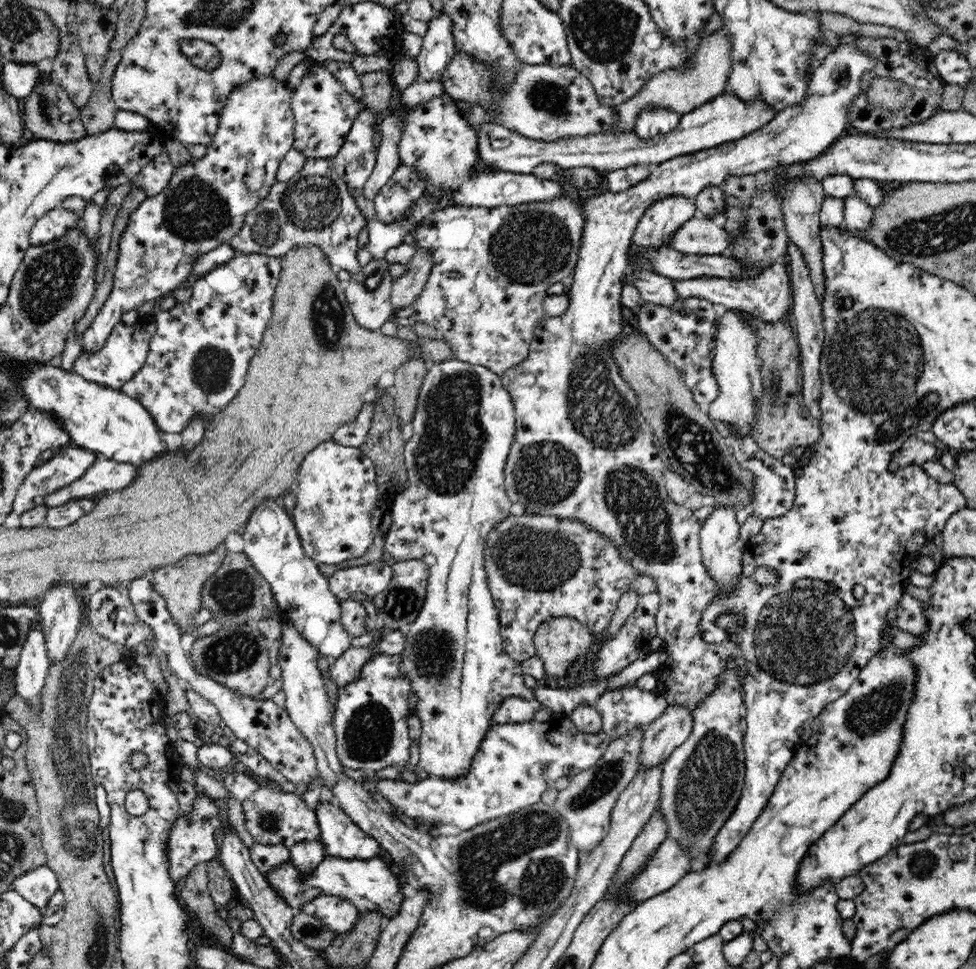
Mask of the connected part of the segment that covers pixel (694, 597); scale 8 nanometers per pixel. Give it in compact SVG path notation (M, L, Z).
M848 35L842 36L841 43L820 63L817 69L813 70L811 80L809 82L808 90L806 90L806 96L800 104L794 104L788 108L784 108L780 112L775 114L775 117L770 123L765 124L764 127L758 129L757 131L751 132L749 135L742 137L741 139L735 140L734 142L720 144L720 146L706 149L705 151L698 151L689 155L677 156L673 160L658 164L651 167L651 173L638 184L630 186L630 188L624 190L624 192L610 192L598 193L594 197L588 197L585 202L581 203L582 206L582 217L584 217L584 228L582 228L582 238L580 248L578 250L578 262L574 268L574 278L572 282L572 287L570 290L569 305L566 312L563 312L562 316L545 316L540 320L538 326L535 328L534 338L531 340L529 346L528 356L522 361L510 369L507 374L511 380L504 378L502 382L506 384L506 391L512 397L514 404L514 409L516 412L516 435L512 447L509 450L509 455L505 464L505 487L508 497L512 503L522 504L524 506L524 511L528 515L540 515L540 516L556 516L560 518L570 518L578 519L582 523L586 523L588 527L594 529L594 531L608 537L610 542L614 543L622 555L624 561L628 561L628 564L632 565L636 571L638 571L638 576L642 573L644 575L650 575L652 579L656 579L656 585L658 585L658 594L660 597L659 609L656 614L656 632L662 640L664 640L662 650L668 655L668 660L660 664L660 667L654 671L654 676L656 678L655 691L662 695L670 706L674 705L684 705L684 707L689 708L691 711L694 708L698 708L698 704L702 702L710 694L714 692L714 688L718 688L718 684L722 684L722 672L726 670L726 664L733 666L739 680L744 682L744 678L749 673L746 658L744 658L744 653L740 649L739 644L736 644L736 648L732 648L732 644L706 644L706 640L701 635L699 631L699 622L704 612L705 608L710 604L710 601L716 596L716 588L718 585L714 583L712 575L706 574L706 567L702 564L702 555L700 552L700 531L705 520L714 510L716 506L702 506L699 510L692 511L690 508L685 506L680 506L678 503L674 503L668 496L667 487L665 486L665 471L666 468L664 463L662 463L662 458L659 455L659 451L654 445L653 431L648 424L648 421L642 416L639 405L638 398L636 397L635 391L633 390L624 379L622 379L622 374L620 374L620 369L616 365L614 357L611 355L611 348L613 347L614 341L620 336L626 333L631 328L631 316L624 310L624 306L621 305L621 292L623 289L622 284L622 274L627 270L629 266L628 260L628 250L631 246L631 240L633 238L634 231L636 230L637 224L640 222L640 218L644 216L647 208L650 208L650 204L658 202L660 198L666 198L666 196L685 196L686 198L696 198L700 192L704 191L704 188L708 186L720 186L723 187L726 178L730 176L742 176L742 174L754 174L761 171L766 171L767 169L772 169L778 167L779 165L787 168L793 163L803 163L804 161L810 161L819 156L821 152L824 152L837 138L844 132L848 130L848 113L849 106L857 100L858 96L862 94L862 76L874 68L876 64L876 56L866 55L864 51L860 51L858 47L854 47L854 43L850 43L850 39L860 39L861 36Z

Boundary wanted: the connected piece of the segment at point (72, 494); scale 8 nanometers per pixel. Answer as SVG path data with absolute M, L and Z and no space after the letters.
M98 457L92 466L72 484L48 495L48 508L63 506L75 499L84 499L90 494L105 494L127 487L137 475L137 467L108 458Z

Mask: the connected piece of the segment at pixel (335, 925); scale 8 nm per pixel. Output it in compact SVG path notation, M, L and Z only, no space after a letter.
M321 895L312 900L316 907L315 918L318 918L336 934L348 932L359 920L359 911L350 900L333 895Z

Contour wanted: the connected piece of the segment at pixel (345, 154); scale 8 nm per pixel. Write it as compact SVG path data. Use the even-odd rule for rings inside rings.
M366 108L357 114L347 139L333 158L335 172L350 189L361 189L377 164L374 138L374 115Z

